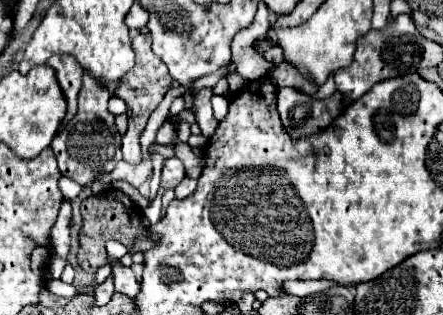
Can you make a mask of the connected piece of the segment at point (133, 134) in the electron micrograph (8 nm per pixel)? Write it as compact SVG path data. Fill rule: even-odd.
M139 34L137 38L133 38L133 50L137 54L135 56L135 66L133 66L133 70L129 74L125 74L125 78L121 78L115 94L121 96L127 102L127 106L129 106L129 110L127 110L129 130L123 136L123 160L129 162L129 164L139 164L141 158L143 158L141 146L139 146L139 136L141 136L151 112L159 106L159 102L167 94L167 90L171 88L173 78L169 78L169 72L165 70L165 64L153 54L149 34Z

